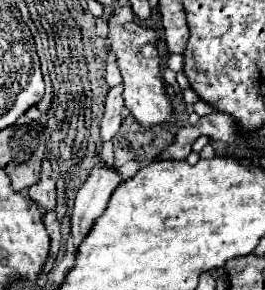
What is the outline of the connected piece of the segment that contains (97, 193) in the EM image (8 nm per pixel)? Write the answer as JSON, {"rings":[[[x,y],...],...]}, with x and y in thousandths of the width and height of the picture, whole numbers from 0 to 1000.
{"rings":[[[381,562],[343,590],[336,617],[298,652],[283,679],[283,714],[268,734],[268,810],[275,810],[283,866],[343,797],[358,755],[404,721],[404,700],[442,638],[449,638],[442,590]]]}

